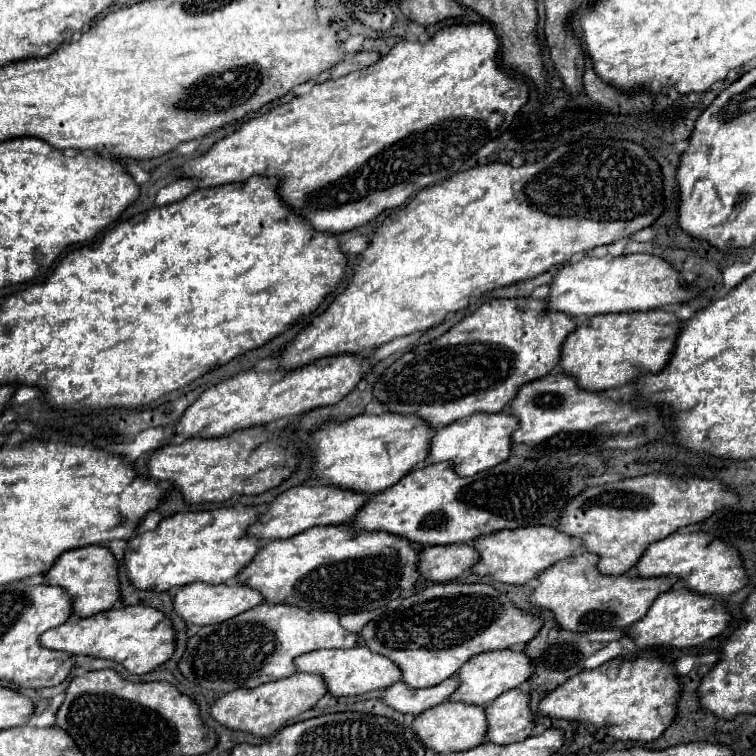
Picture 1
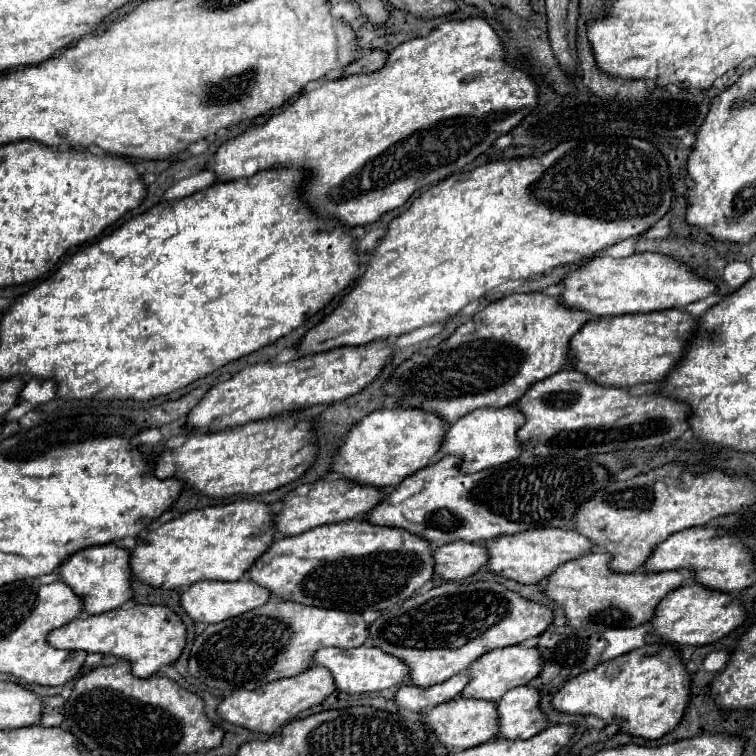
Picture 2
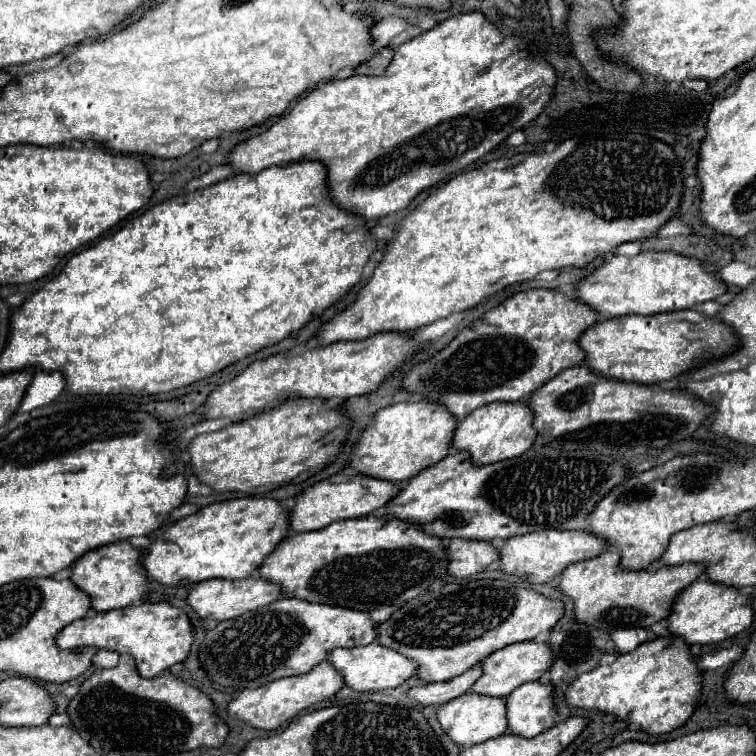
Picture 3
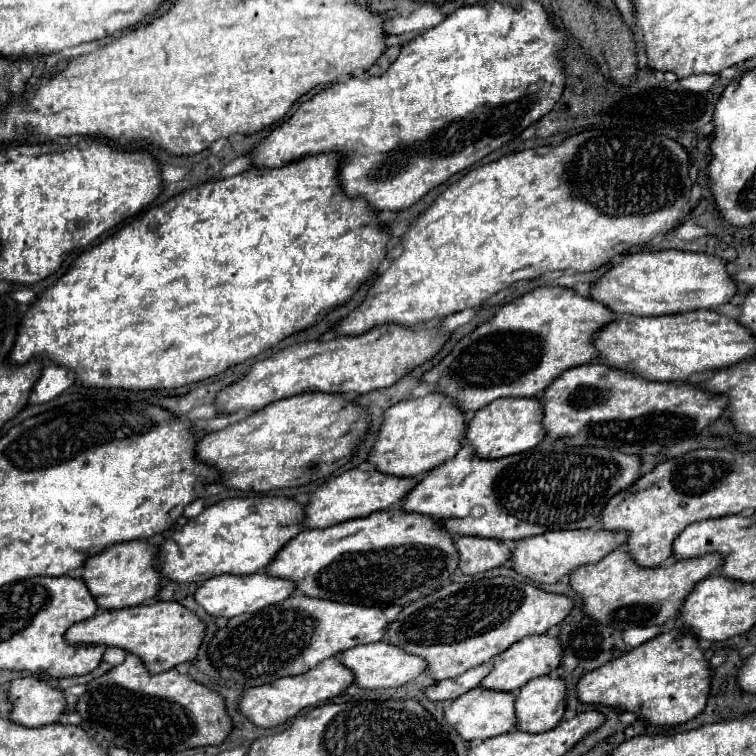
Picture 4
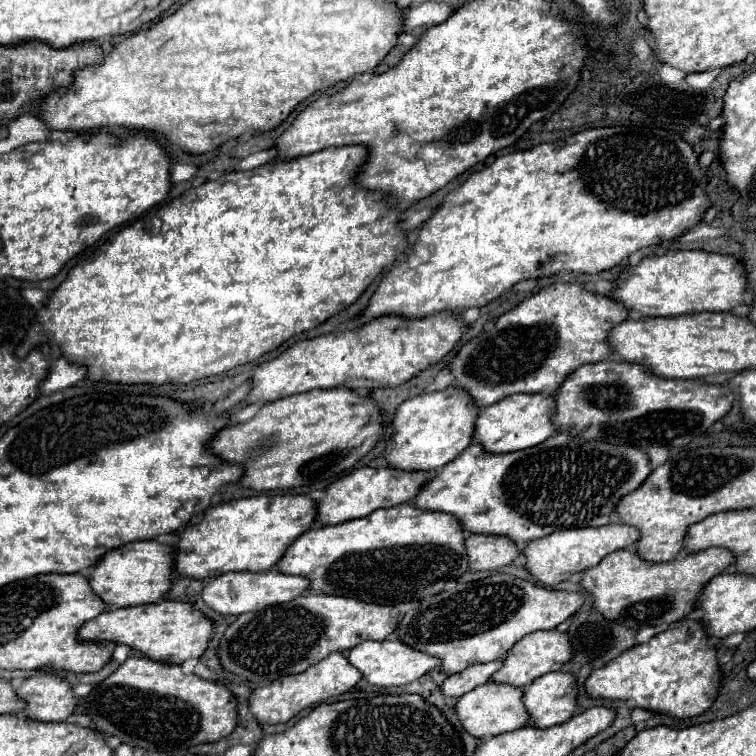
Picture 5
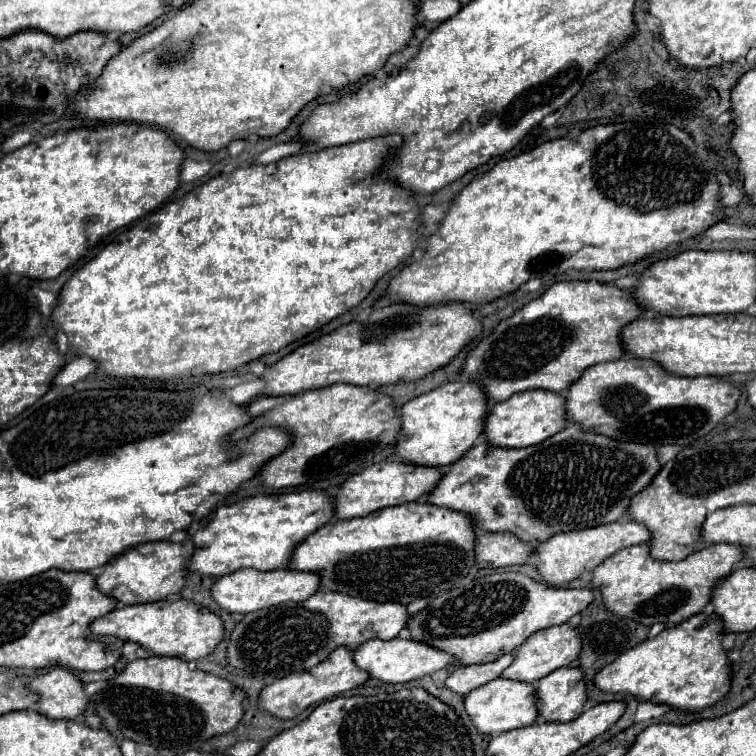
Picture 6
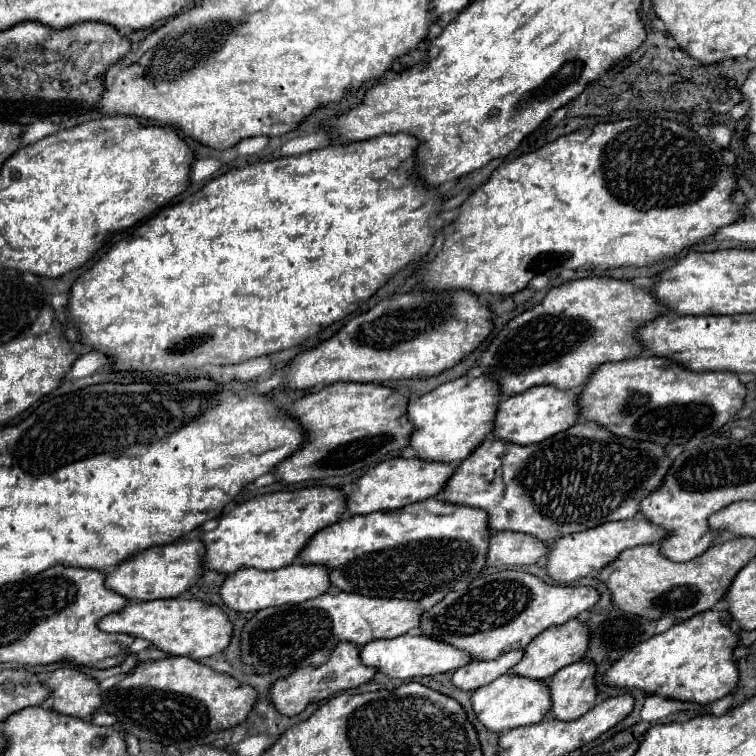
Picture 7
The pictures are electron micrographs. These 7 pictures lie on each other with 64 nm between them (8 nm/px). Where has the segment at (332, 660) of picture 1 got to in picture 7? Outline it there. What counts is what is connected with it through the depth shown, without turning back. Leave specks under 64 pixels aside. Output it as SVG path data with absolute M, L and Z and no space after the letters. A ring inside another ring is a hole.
M404 634L400 638L392 640L372 640L360 650L360 658L366 666L378 668L380 674L386 674L390 678L400 680L412 680L418 676L434 676L444 672L454 672L456 668L462 668L464 664L472 662L472 656L460 648L452 648L452 644L444 644L442 640L432 640L424 634Z

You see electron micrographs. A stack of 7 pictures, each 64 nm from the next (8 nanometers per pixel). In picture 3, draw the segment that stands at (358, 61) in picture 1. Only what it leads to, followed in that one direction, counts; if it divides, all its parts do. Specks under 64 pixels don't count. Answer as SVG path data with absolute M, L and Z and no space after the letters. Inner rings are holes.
M382 48L370 62L362 64L356 68L356 74L368 74L368 76L380 76L388 64L392 62L392 56L394 56L394 48Z

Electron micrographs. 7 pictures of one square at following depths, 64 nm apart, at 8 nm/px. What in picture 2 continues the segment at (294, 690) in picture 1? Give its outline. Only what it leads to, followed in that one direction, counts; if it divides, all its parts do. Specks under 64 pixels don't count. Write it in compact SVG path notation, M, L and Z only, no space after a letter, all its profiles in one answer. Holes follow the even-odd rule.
M312 666L310 670L306 670L298 676L274 680L272 684L264 684L260 690L236 690L232 696L228 696L218 706L218 714L220 714L220 718L224 718L232 724L244 726L252 732L272 734L286 722L294 720L298 716L298 712L324 702L334 690L336 690L336 684L332 680L332 674L328 674L326 668Z

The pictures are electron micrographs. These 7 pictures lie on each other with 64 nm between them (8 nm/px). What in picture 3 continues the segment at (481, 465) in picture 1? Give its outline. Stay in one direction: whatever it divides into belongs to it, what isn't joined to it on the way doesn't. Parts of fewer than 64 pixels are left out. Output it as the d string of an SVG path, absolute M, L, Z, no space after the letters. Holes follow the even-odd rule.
M492 402L474 410L458 424L452 446L470 452L474 464L492 464L524 454L534 440L536 430L532 428L532 410L528 408L528 402Z

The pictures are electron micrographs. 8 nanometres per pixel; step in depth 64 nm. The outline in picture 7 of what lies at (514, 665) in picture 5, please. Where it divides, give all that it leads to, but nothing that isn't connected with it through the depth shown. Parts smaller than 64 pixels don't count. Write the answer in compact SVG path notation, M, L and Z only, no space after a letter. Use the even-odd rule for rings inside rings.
M572 618L570 622L566 622L562 626L550 626L540 636L536 636L536 640L532 640L526 646L524 658L520 660L520 664L516 664L516 668L512 668L512 672L534 678L534 680L548 680L560 668L582 660L586 656L586 652L588 652L588 624L578 622L578 618Z

